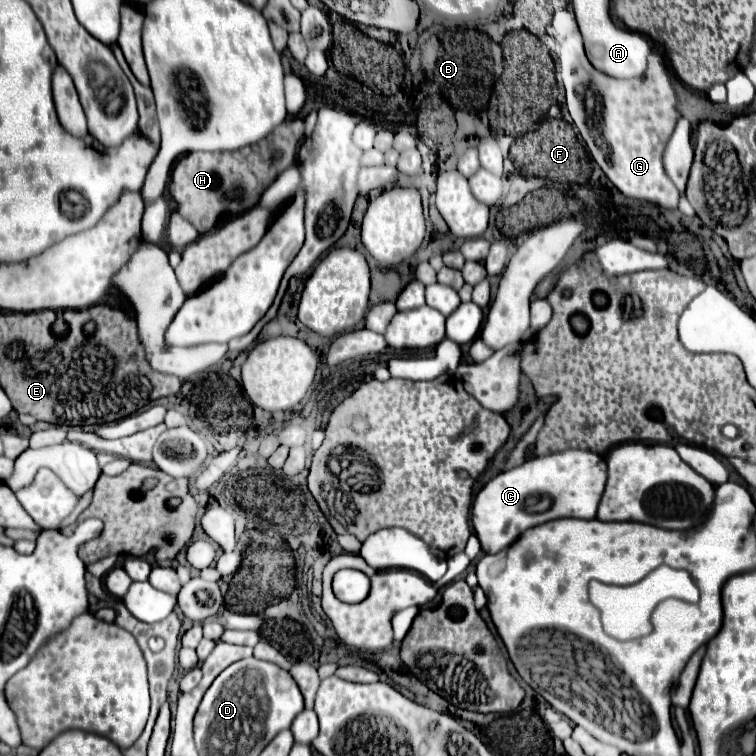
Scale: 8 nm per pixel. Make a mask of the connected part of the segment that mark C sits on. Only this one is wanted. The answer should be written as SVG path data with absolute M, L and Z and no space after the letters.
M562 450L548 456L536 456L522 466L494 476L474 498L472 526L486 554L508 548L524 530L558 518L596 518L598 502L606 484L606 462L600 454L588 450Z

